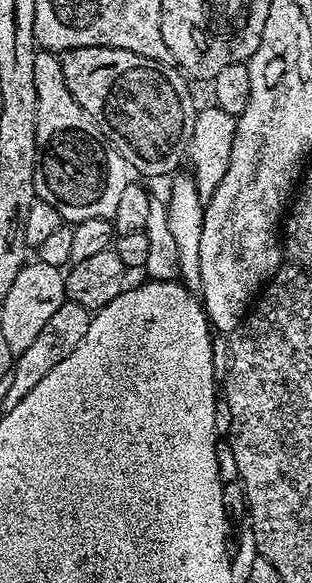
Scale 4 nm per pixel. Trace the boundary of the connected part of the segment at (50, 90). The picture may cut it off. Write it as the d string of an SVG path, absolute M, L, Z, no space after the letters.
M36 51L36 182L37 199L56 206L63 221L71 225L88 218L109 220L116 214L120 193L128 183L128 165L116 151L105 132L89 114L72 98L64 80L61 59L55 53Z

